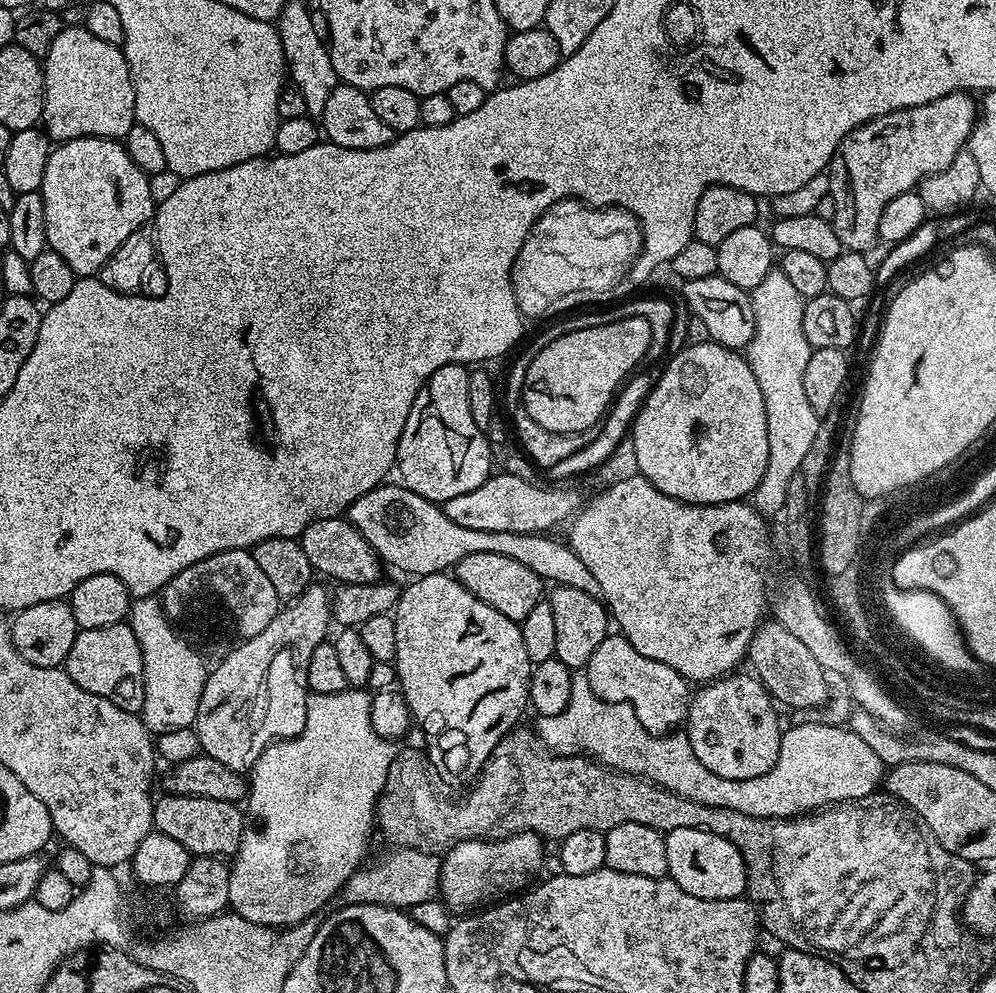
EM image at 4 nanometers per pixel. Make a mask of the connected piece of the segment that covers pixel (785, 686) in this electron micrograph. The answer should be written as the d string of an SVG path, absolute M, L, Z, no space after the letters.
M777 622L761 623L756 633L752 635L746 660L749 665L752 663L751 671L768 689L773 701L781 705L789 704L789 709L792 710L797 708L816 710L819 704L827 702L829 677L817 659L810 654L805 643L794 638L786 626Z

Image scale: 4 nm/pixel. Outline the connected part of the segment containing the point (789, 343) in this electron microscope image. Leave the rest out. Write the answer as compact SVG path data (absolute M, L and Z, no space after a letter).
M780 268L769 271L750 295L755 314L755 334L747 346L746 359L762 390L770 447L766 472L753 492L752 504L761 515L771 516L783 511L790 478L802 466L820 424L819 413L807 401L803 385L806 365L814 349L806 341L802 329L805 299Z

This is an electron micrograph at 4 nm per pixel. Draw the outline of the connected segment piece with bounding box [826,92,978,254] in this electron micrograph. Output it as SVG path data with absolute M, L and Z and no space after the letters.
M951 92L934 102L926 102L922 106L903 108L885 116L868 120L855 128L851 135L840 143L840 151L832 157L830 167L827 169L829 176L829 190L834 198L834 218L831 226L836 232L836 237L841 249L850 252L871 253L872 243L880 240L878 222L882 218L882 210L890 206L898 194L913 191L924 181L925 176L933 176L950 162L954 162L957 154L965 151L972 128L976 124L978 104L967 92Z

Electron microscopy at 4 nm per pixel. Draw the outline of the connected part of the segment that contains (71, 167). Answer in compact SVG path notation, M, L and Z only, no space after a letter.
M83 136L57 143L49 151L46 174L40 183L42 206L46 206L46 238L48 248L62 254L77 277L92 278L130 234L145 227L153 219L154 201L150 194L148 175L134 162L119 140L104 140L100 136Z

